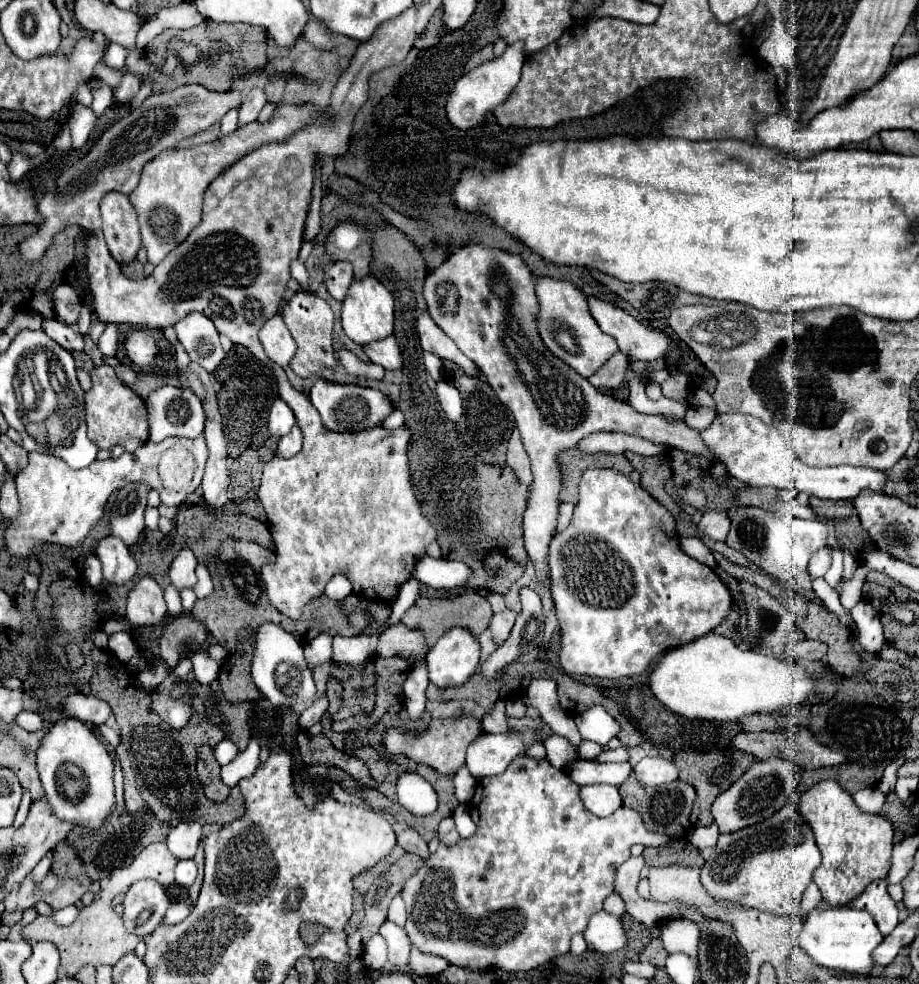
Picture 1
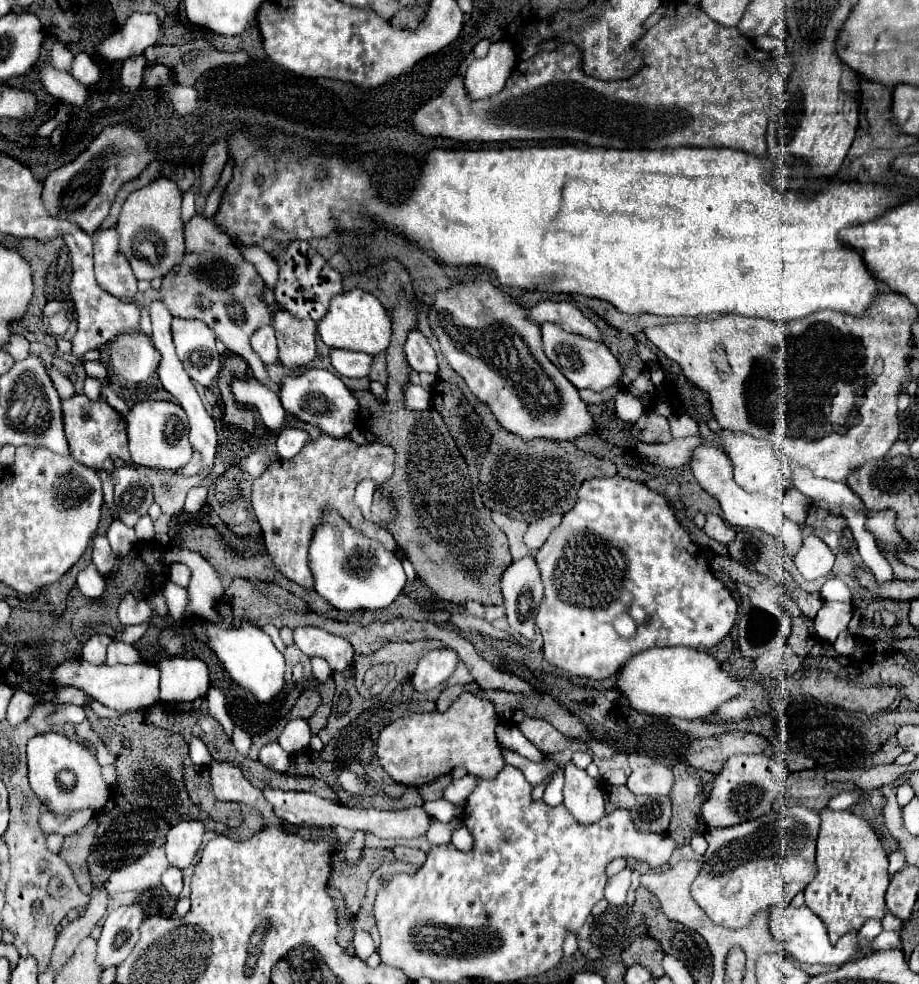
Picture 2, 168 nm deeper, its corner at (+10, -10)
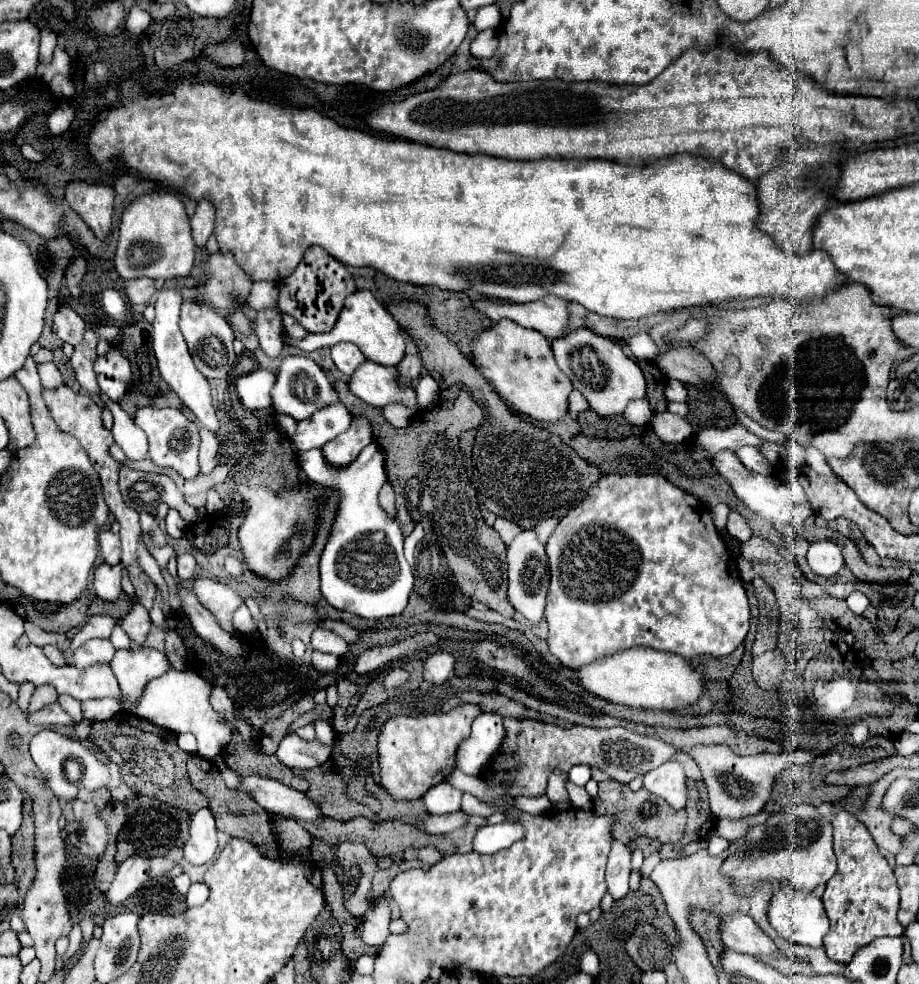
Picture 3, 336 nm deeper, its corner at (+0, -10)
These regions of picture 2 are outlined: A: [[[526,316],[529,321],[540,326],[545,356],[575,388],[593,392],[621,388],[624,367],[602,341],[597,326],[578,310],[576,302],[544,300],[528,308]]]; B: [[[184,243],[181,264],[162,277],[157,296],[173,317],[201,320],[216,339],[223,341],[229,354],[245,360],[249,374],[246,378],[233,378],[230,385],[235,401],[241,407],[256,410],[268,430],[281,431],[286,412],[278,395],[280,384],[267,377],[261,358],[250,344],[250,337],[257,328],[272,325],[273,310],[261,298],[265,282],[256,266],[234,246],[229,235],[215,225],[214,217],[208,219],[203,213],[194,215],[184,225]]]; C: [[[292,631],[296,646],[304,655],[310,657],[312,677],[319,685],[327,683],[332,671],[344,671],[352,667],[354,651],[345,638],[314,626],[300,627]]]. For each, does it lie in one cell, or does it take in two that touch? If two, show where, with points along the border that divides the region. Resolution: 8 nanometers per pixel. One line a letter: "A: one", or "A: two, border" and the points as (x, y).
A: two, border (540, 327), (546, 322), (552, 322), (565, 331), (579, 333), (601, 341)
B: two, border (249, 374), (263, 383), (277, 393)
C: two, border (310, 657), (320, 656), (328, 663), (331, 671)

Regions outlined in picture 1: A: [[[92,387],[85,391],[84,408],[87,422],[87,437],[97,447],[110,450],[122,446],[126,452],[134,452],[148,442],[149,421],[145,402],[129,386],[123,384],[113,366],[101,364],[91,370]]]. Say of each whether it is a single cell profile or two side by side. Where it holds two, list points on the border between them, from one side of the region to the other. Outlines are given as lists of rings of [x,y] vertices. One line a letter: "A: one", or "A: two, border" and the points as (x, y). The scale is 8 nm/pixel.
A: one

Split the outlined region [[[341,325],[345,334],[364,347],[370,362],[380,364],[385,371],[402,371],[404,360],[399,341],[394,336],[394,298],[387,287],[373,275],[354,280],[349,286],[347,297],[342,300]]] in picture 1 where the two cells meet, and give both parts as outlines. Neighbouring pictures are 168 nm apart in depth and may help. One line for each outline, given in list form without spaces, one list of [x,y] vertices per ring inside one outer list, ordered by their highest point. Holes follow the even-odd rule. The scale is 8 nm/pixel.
[[[368,275],[351,282],[347,297],[342,300],[342,303],[342,329],[353,342],[365,347],[368,343],[384,340],[394,334],[394,298],[375,276]]]
[[[394,334],[387,336],[384,340],[368,343],[364,347],[364,352],[370,362],[380,364],[385,371],[402,371],[403,353],[401,353],[399,341]]]

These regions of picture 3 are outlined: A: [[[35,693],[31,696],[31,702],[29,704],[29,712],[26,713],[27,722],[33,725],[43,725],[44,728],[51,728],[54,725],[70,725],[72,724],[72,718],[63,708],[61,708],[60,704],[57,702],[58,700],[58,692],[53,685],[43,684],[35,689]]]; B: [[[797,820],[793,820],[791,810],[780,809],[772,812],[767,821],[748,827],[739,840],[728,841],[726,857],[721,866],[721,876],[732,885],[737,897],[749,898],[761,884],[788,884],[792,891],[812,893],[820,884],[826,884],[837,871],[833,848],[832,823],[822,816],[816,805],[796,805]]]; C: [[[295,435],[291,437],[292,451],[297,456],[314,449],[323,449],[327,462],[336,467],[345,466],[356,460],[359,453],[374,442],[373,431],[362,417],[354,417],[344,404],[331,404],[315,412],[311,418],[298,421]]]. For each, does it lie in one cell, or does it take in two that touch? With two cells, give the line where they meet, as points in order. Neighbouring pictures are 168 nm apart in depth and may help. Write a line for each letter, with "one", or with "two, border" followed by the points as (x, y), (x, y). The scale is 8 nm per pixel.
A: two, border (56, 702), (52, 701), (43, 704), (36, 710), (29, 711)
B: one
C: two, border (354, 417), (346, 430), (328, 441), (322, 448)

